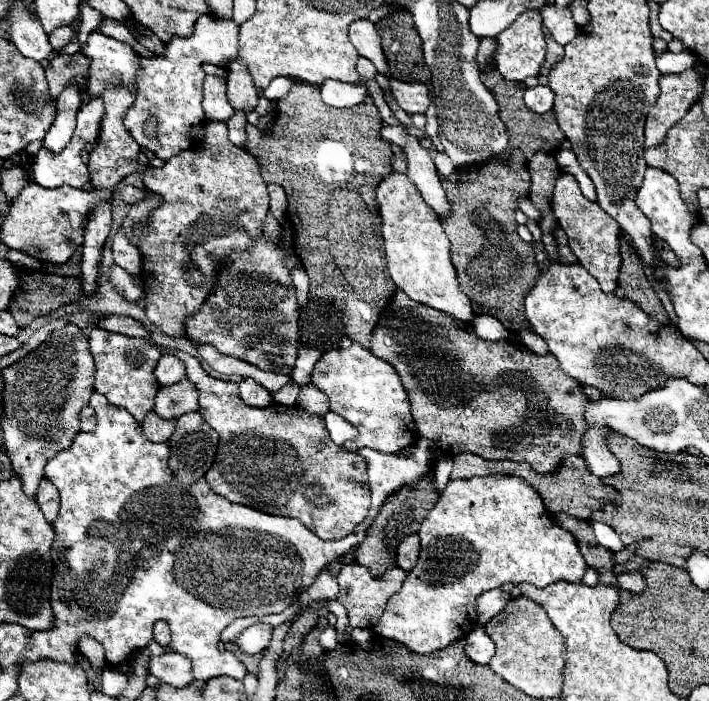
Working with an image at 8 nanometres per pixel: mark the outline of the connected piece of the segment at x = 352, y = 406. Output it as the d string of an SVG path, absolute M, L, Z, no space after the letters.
M352 343L348 349L326 351L316 363L310 383L328 395L330 411L342 415L356 427L358 437L344 445L346 451L358 453L360 449L370 447L382 453L398 453L420 439L410 413L408 395L396 369L362 345Z

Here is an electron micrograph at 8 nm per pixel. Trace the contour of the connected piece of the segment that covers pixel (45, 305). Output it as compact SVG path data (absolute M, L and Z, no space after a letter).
M26 271L26 287L12 299L8 311L14 315L18 327L28 327L36 317L50 315L62 305L74 303L82 297L80 277L60 277L40 271L40 285L34 271Z

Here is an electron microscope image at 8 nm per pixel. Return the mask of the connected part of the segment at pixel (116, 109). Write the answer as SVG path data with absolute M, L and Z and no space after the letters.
M106 87L102 91L104 115L100 121L100 137L88 157L92 189L114 189L126 175L138 171L136 157L140 153L140 145L132 139L132 135L128 133L128 129L122 123L128 107L134 103L134 97L136 97L134 93L136 93L134 87Z

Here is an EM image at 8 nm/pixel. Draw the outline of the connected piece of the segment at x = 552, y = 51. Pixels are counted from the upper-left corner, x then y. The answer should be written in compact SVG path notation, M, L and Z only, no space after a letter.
M544 35L544 41L546 41L546 61L540 69L540 75L548 75L552 71L552 67L562 59L564 55L564 47L554 43L554 39L550 39L550 35Z

